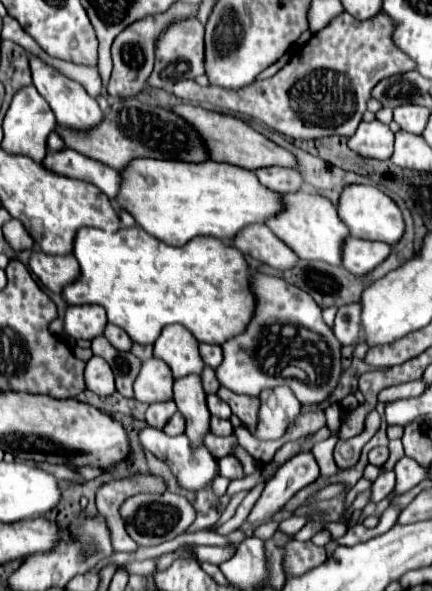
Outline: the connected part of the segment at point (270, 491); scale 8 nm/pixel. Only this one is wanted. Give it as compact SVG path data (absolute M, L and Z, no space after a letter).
M310 453L294 455L266 483L246 523L262 523L264 519L266 521L272 519L272 515L280 511L300 489L314 483L316 479L318 479L318 463L314 461L314 455Z

